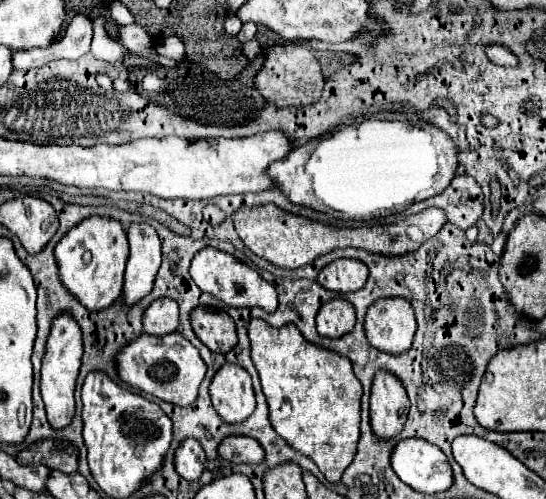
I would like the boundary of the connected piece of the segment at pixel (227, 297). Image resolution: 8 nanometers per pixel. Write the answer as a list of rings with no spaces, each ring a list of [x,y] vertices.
[[[203,248],[201,252],[195,254],[195,258],[191,262],[191,268],[189,268],[189,274],[203,292],[209,292],[211,296],[223,300],[229,306],[235,306],[235,308],[259,306],[259,308],[265,308],[267,312],[277,310],[275,288],[267,280],[263,280],[257,274],[257,270],[253,270],[245,262],[237,260],[229,252],[223,252],[223,250],[217,250],[217,248]]]

